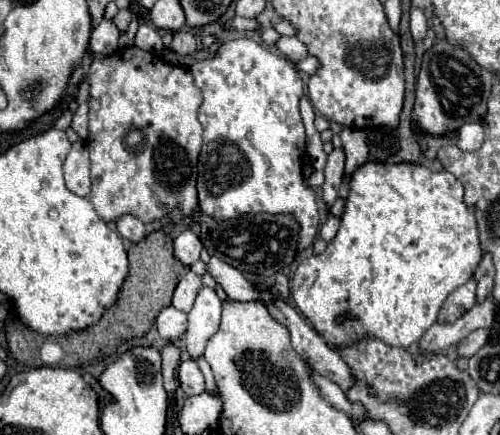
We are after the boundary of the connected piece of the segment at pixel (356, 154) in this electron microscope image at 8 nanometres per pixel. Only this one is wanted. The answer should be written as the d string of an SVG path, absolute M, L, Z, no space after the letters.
M345 127L341 131L341 141L343 141L343 151L345 151L345 175L351 177L357 167L361 167L367 161L367 143L365 143L365 133L359 129L349 129Z

